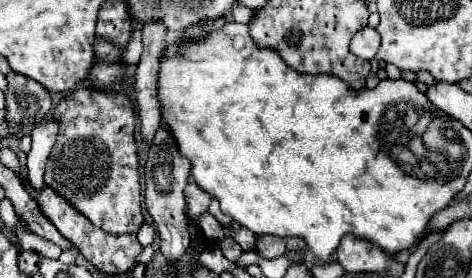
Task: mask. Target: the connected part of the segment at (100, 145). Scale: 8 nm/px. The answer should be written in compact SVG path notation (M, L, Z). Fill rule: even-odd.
M76 88L64 94L54 110L54 118L60 120L60 138L46 164L46 184L58 190L94 226L110 234L136 234L144 214L132 102L122 92ZM122 98L126 104L122 104Z

